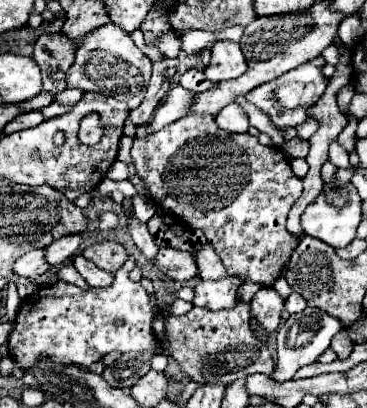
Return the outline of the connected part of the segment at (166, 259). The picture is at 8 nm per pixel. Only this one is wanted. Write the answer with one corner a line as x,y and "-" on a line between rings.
160,247
154,265
170,279
188,283
196,277
196,261
190,251
180,251
174,247

